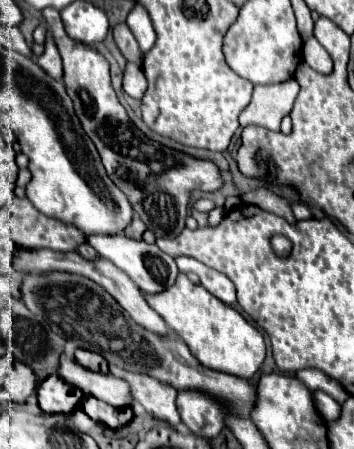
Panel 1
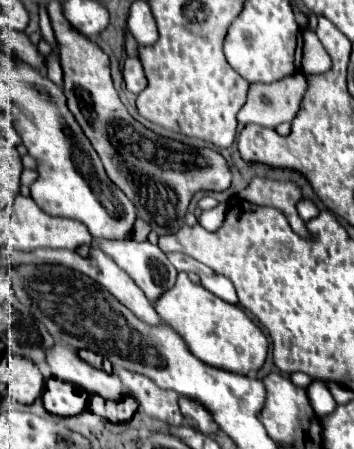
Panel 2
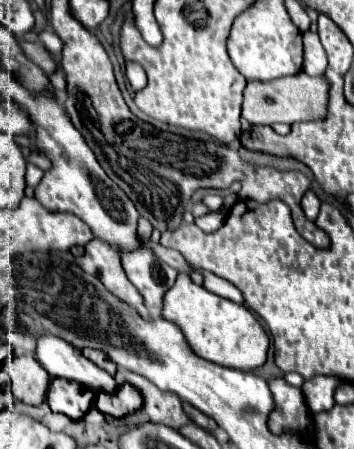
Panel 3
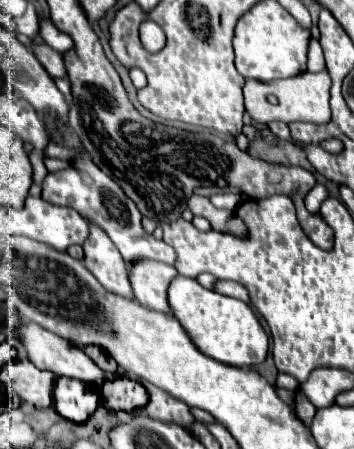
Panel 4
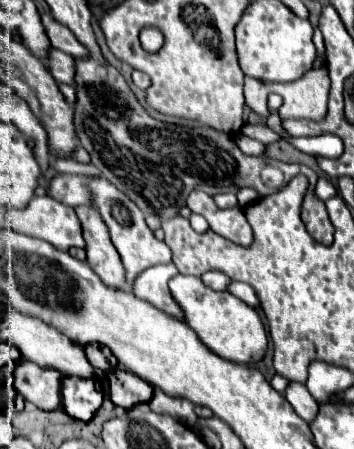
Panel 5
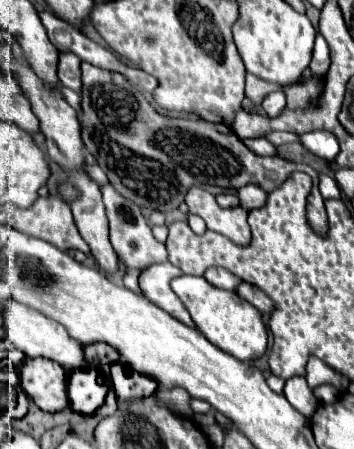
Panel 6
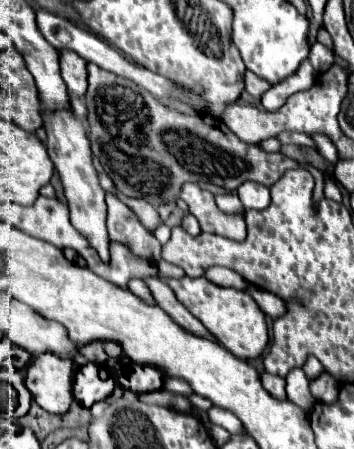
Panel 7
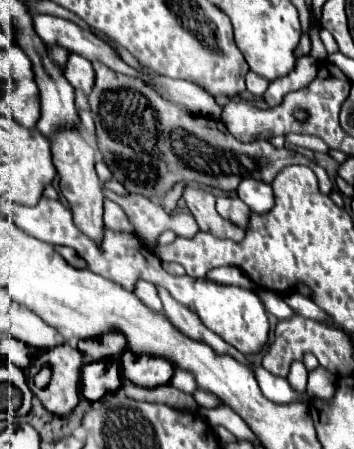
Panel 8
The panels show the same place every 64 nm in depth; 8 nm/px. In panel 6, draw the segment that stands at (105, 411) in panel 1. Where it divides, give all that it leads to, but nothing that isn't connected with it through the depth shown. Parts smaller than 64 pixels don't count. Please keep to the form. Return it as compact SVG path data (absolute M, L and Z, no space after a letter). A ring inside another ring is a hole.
M114 364L110 370L110 378L112 378L112 388L118 400L148 398L156 392L156 384L152 384L148 376L140 376L124 364Z

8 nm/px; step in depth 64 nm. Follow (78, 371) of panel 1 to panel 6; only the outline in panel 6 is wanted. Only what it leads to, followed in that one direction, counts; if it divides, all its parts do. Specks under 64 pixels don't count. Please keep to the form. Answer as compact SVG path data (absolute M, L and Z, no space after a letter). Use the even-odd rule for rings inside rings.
M8 300L6 302L6 310L4 310L4 338L10 340L28 358L48 358L48 360L54 360L66 372L84 370L88 366L86 360L84 360L80 342L72 340L68 336L68 332L64 332L64 328L60 328L60 324L56 324L54 320L48 320L40 312L28 308L24 304L18 304L16 300Z

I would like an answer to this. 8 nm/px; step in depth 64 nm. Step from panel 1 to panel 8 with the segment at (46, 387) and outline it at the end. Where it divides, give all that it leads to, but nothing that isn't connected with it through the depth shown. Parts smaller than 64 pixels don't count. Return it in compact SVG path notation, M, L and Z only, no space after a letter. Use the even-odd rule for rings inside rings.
M100 362L100 364L86 364L82 368L82 396L90 402L104 398L108 392L114 392L120 386L120 368L118 362Z

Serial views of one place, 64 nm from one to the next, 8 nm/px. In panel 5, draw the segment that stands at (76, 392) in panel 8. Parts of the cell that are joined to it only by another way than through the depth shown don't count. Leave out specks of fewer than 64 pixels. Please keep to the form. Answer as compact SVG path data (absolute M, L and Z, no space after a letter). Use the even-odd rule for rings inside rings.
M20 360L14 368L16 390L24 396L24 400L42 410L60 408L60 380L60 372L52 368L36 368L36 364L28 360Z

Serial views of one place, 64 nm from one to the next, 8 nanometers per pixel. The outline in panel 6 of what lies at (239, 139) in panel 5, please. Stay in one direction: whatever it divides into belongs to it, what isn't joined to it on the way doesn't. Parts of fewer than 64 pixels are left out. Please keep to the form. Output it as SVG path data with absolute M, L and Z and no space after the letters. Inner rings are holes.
M265 138L242 139L243 144L260 156L272 156L276 153L276 147Z

